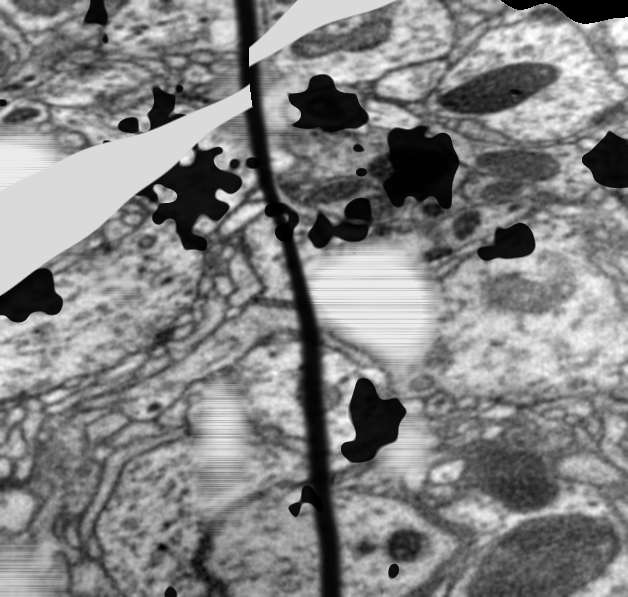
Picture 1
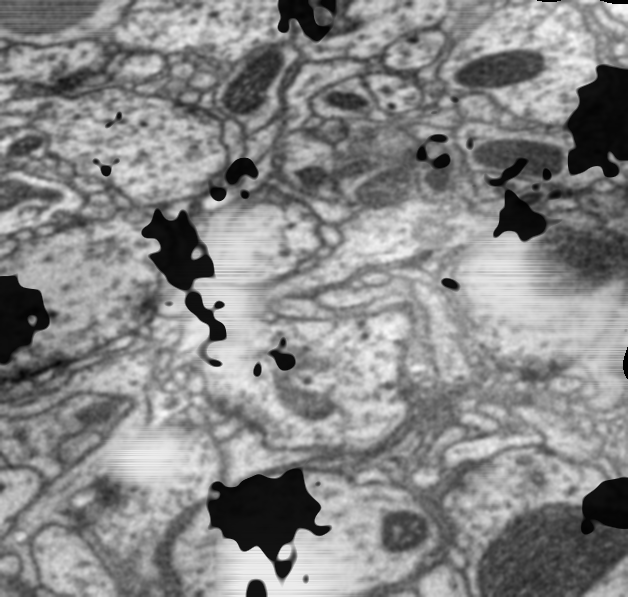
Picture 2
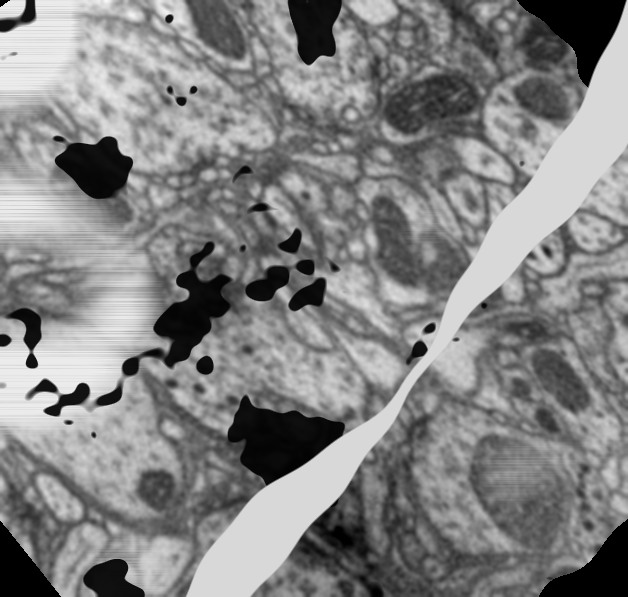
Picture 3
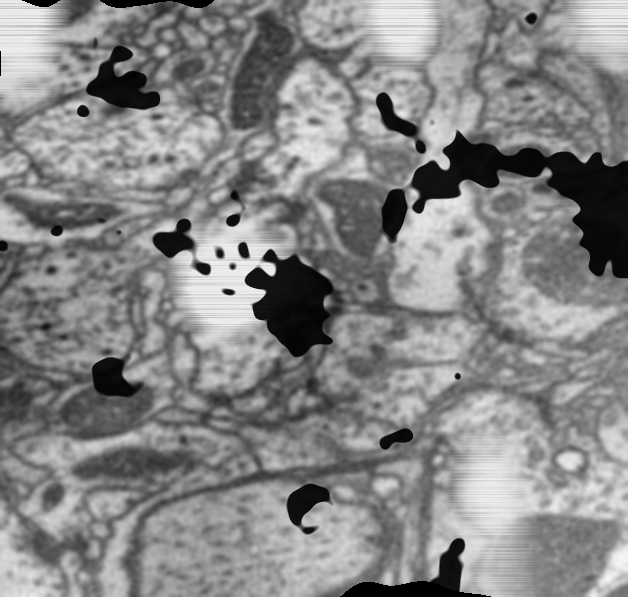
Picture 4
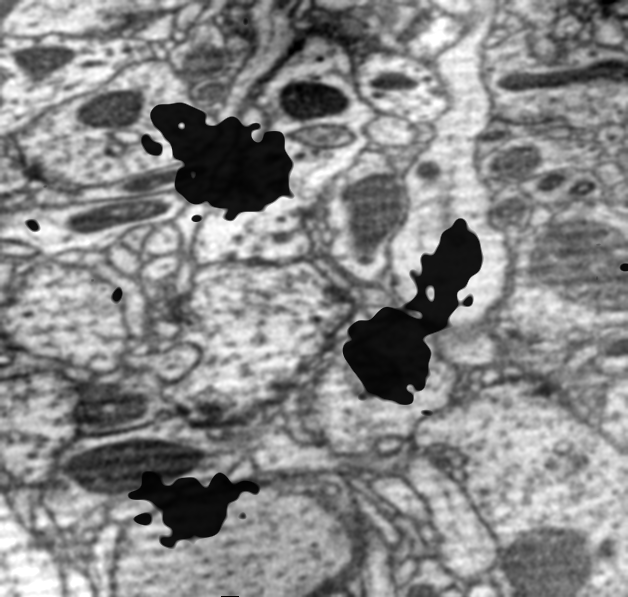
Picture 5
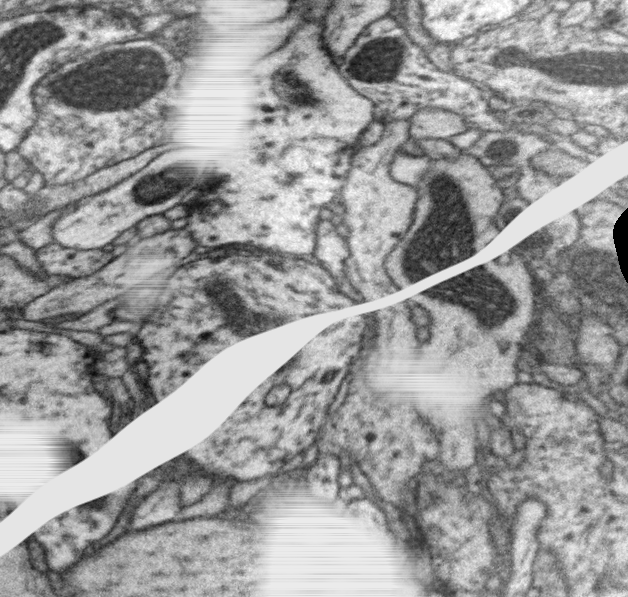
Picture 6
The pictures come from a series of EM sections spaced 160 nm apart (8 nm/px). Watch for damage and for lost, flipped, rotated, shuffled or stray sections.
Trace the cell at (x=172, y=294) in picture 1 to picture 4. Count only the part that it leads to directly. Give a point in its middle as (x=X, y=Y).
(x=68, y=310)

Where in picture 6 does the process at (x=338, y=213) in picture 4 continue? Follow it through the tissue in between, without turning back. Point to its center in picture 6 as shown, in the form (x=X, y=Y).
(x=380, y=211)

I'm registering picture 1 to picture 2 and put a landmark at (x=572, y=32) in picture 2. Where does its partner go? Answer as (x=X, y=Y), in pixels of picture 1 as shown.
(x=579, y=53)

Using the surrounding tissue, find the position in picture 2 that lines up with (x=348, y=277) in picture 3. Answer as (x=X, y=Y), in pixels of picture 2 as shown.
(x=334, y=254)

